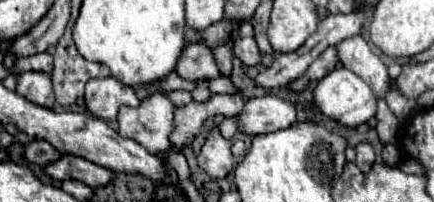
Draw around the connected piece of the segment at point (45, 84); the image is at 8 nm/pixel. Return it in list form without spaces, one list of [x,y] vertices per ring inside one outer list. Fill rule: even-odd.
[[[23,72],[17,76],[19,86],[17,94],[27,98],[29,102],[43,106],[43,108],[53,108],[55,106],[55,94],[51,86],[51,76],[43,72]]]

